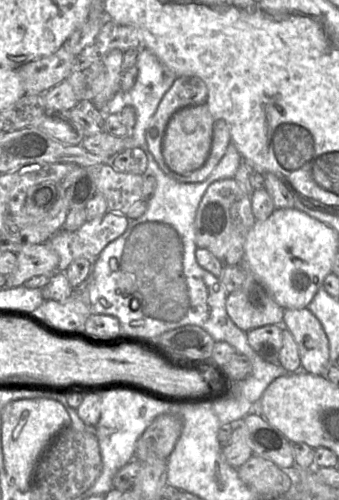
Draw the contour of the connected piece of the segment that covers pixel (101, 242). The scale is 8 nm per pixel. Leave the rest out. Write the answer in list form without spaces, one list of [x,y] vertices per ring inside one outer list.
[[[108,210],[102,217],[86,221],[78,230],[61,229],[48,243],[59,256],[58,272],[65,272],[78,258],[96,260],[104,248],[127,229],[129,219],[124,214]]]

